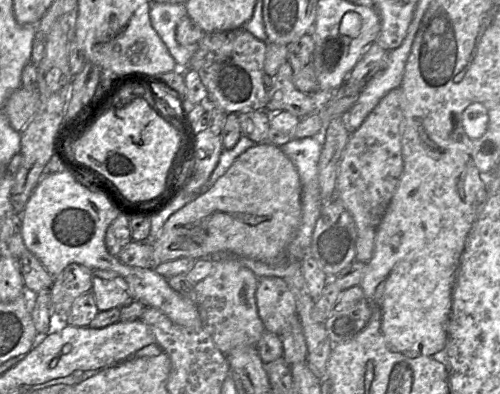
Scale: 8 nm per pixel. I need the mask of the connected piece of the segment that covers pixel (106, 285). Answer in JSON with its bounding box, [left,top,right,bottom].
[92,270,132,311]

